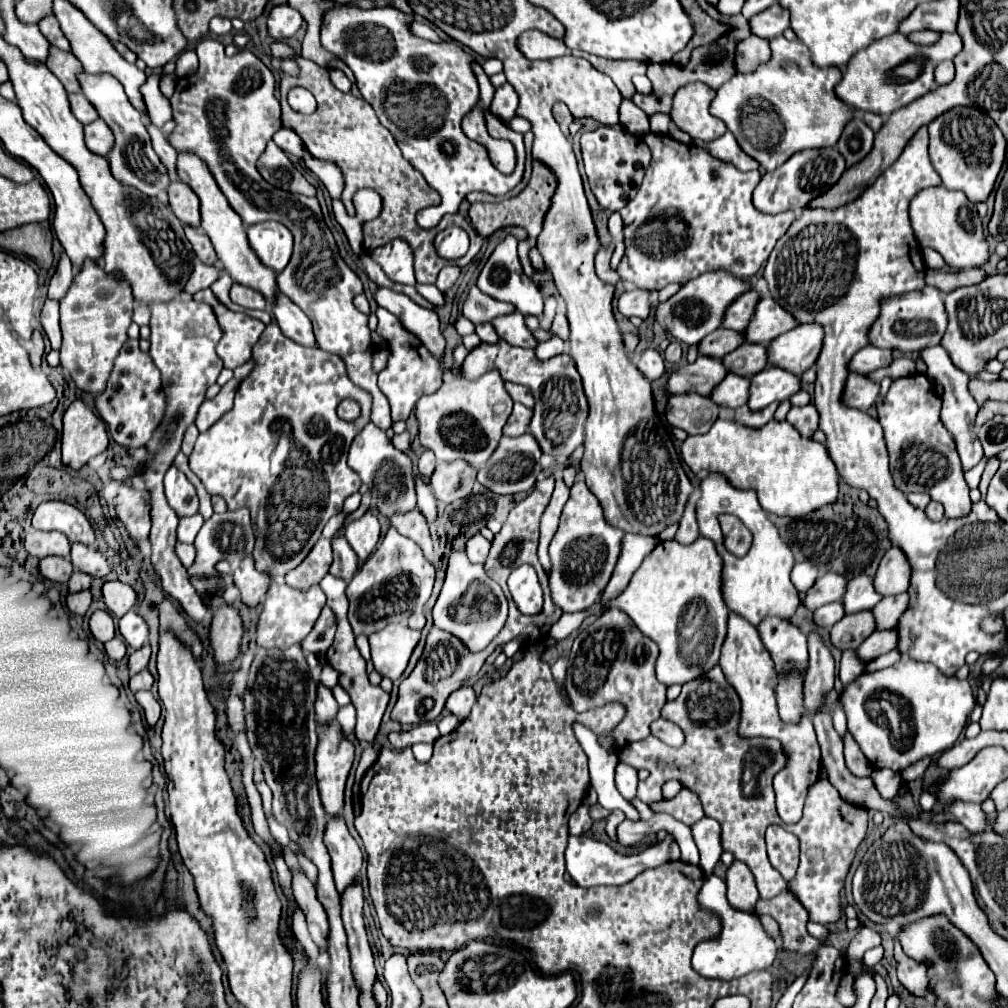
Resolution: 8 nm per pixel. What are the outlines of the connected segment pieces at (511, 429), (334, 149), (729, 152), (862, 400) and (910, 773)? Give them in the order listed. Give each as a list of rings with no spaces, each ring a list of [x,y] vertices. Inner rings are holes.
[[[514,403],[514,411],[504,427],[504,435],[508,435],[508,437],[524,435],[530,419],[532,419],[532,411],[528,411],[528,407],[524,407],[522,403]]]
[[[272,43],[272,63],[280,63],[282,59],[296,59],[300,65],[300,77],[290,77],[280,73],[280,105],[282,105],[282,125],[286,129],[292,129],[306,145],[306,149],[324,161],[332,161],[336,163],[346,179],[346,187],[342,193],[342,203],[348,211],[348,215],[356,215],[354,205],[352,205],[352,197],[358,189],[374,189],[382,195],[382,213],[366,222],[364,229],[364,249],[370,253],[376,247],[386,245],[388,241],[400,237],[406,239],[410,243],[410,247],[414,249],[414,269],[416,269],[416,281],[418,283],[436,283],[436,277],[440,273],[442,267],[446,265],[466,265],[472,261],[472,257],[480,251],[482,243],[486,241],[486,237],[482,237],[480,233],[476,233],[476,229],[458,213],[456,215],[444,215],[442,221],[432,227],[432,229],[422,229],[416,223],[416,213],[424,207],[430,205],[440,205],[440,195],[436,189],[432,189],[424,177],[402,157],[400,147],[396,145],[392,133],[382,127],[378,123],[378,117],[374,113],[374,109],[370,107],[370,103],[366,103],[364,99],[358,99],[350,93],[342,93],[338,91],[330,77],[328,77],[328,69],[296,57],[294,51],[286,45],[286,43]],[[292,87],[304,87],[308,89],[316,101],[318,101],[318,109],[312,115],[302,115],[290,109],[290,105],[286,103],[286,89],[290,91]],[[450,225],[458,225],[462,229],[468,231],[470,235],[470,249],[464,257],[460,259],[442,259],[436,249],[434,249],[434,237],[440,233],[440,229],[446,229]]]
[[[726,131],[726,135],[722,135],[720,139],[716,139],[716,141],[712,141],[712,143],[704,143],[704,141],[694,141],[694,143],[700,145],[700,147],[710,149],[710,153],[712,153],[714,157],[736,165],[740,171],[754,171],[754,169],[760,167],[756,159],[752,159],[750,155],[746,155],[746,153],[740,149],[740,145],[736,143],[736,139],[734,139],[734,135],[732,135],[730,131]]]
[[[850,373],[848,385],[844,391],[844,403],[850,407],[856,407],[860,411],[868,411],[872,407],[872,403],[876,403],[878,393],[880,393],[880,383],[868,379],[866,375]]]
[[[927,756],[907,767],[901,772],[901,777],[907,782],[913,781],[921,777],[932,761],[932,757]]]

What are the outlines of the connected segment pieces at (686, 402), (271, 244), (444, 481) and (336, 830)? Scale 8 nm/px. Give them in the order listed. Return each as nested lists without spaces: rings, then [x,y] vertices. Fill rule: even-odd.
[[[698,393],[672,395],[666,407],[666,419],[672,427],[684,429],[688,435],[706,433],[718,419],[720,407],[712,399]]]
[[[266,221],[250,225],[248,241],[266,267],[280,273],[288,265],[292,255],[292,233],[282,223]]]
[[[456,459],[450,463],[438,463],[434,475],[430,477],[430,487],[438,501],[452,503],[456,499],[464,499],[472,493],[472,485],[476,481],[476,469],[464,459]]]
[[[342,817],[328,819],[328,827],[324,833],[324,843],[332,857],[332,871],[336,889],[342,895],[352,883],[360,881],[360,867],[362,867],[362,851],[358,843],[348,833],[348,827]]]

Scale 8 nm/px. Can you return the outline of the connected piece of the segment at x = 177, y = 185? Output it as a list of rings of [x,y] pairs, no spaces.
[[[174,181],[168,187],[168,197],[170,197],[170,207],[174,215],[192,227],[200,227],[200,199],[196,193],[184,183],[184,181]]]

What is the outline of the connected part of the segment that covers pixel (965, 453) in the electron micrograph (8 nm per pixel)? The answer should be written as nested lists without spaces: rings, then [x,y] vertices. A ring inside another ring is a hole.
[[[936,345],[936,347],[926,347],[922,349],[922,359],[924,363],[928,365],[928,377],[934,381],[934,383],[940,383],[944,387],[944,395],[942,395],[942,413],[940,413],[940,421],[944,423],[944,427],[950,431],[950,435],[954,437],[954,443],[956,443],[956,449],[960,453],[960,459],[962,459],[962,469],[968,471],[972,469],[980,457],[984,455],[982,453],[982,443],[976,435],[976,427],[974,427],[974,419],[976,419],[976,413],[978,413],[978,405],[974,401],[974,397],[970,395],[968,391],[968,375],[964,371],[960,371],[958,367],[952,365],[950,357],[948,357],[948,351],[944,351],[942,345]]]

